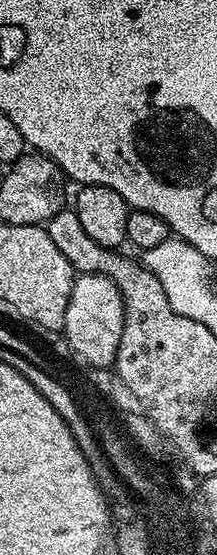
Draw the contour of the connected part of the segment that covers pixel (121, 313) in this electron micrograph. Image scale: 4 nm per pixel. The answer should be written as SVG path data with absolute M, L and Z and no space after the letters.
M98 273L76 276L64 321L63 336L75 357L77 355L83 359L90 368L110 368L116 362L122 329L125 326L125 307L113 280Z

